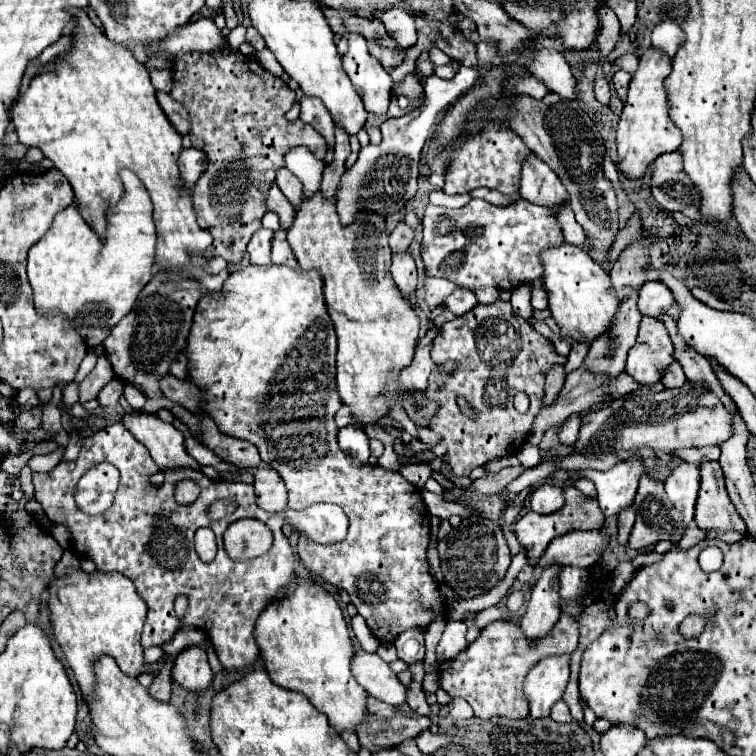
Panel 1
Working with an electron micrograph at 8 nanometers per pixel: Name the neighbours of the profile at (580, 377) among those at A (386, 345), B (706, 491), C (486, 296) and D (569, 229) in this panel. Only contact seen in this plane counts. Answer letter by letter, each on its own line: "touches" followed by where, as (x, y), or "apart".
A: apart
B: apart
C: apart
D: apart

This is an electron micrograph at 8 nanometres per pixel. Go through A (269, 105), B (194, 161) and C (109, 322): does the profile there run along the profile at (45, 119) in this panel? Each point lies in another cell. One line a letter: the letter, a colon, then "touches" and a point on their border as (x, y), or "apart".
A: touches (200, 227)
B: touches (179, 174)
C: touches (116, 203)

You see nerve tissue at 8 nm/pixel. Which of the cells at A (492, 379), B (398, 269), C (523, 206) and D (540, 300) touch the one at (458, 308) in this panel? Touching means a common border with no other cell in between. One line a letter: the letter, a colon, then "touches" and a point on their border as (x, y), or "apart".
A: touches (468, 311)
B: apart
C: touches (466, 288)
D: apart

